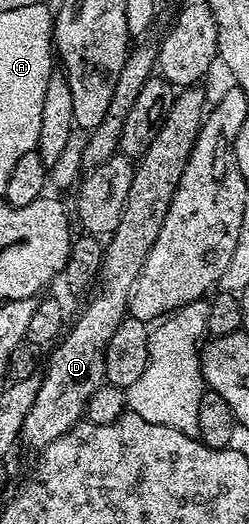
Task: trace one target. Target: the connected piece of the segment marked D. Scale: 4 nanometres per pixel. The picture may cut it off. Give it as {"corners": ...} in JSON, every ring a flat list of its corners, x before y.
{"corners":[[183,88,176,93,173,108,169,108,169,116,165,120,165,124,161,124,161,132,157,132,153,144,149,144,143,157,138,159,133,184,129,187,129,200,125,200,125,212,121,212,121,224,117,224,117,228,114,234,110,235,103,252,103,263,97,279,99,294,92,293,90,295,92,298,88,300,87,307,76,316,72,326,70,323,66,327,65,333,58,339,54,349,50,351,52,354,48,358,46,355,40,388,36,400,33,401,32,410,25,417,21,435,22,441,27,441,35,449,35,452,42,451,44,447,53,444,53,440,57,440,62,434,69,432,74,426,78,426,80,422,84,421,88,402,97,392,97,388,101,388,105,384,107,345,109,340,113,340,113,332,117,332,123,319,128,317,129,292,133,288,137,276,143,270,145,260,161,232,161,224,165,224,165,212,169,212,173,192,177,192,177,184,181,184,181,172,185,172,185,164,193,152,193,144,197,140,199,129,203,127,205,107,208,102,206,92,199,89,203,88]]}

